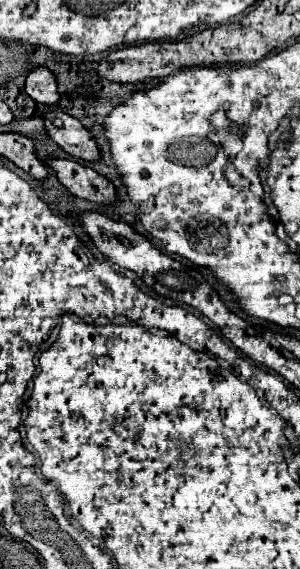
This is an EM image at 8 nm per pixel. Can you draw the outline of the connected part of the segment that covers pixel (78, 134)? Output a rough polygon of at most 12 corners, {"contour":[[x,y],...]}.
{"contour":[[46,114],[48,136],[68,154],[98,162],[92,132],[70,114]]}

